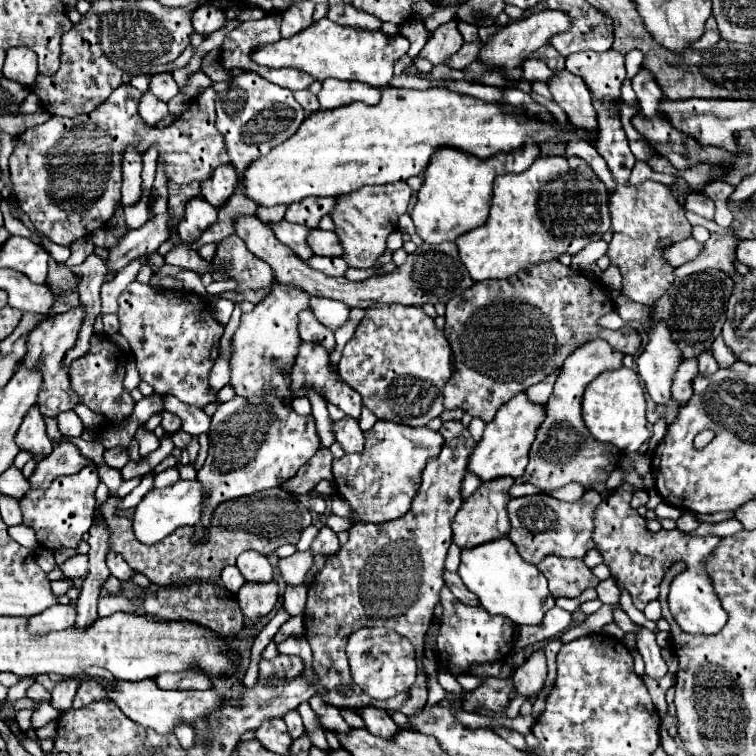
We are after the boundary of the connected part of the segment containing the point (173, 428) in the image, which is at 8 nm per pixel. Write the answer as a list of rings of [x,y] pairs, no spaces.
[[[161,412],[161,426],[163,426],[163,430],[167,432],[167,434],[173,434],[173,432],[177,432],[179,428],[181,428],[181,420],[175,416],[175,414],[171,414],[171,412]]]

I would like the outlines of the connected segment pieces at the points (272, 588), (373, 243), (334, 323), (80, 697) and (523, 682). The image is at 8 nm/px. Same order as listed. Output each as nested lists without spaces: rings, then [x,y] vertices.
[[[269,582],[269,584],[243,584],[243,588],[235,594],[239,608],[245,616],[245,624],[253,624],[255,620],[267,616],[273,606],[279,600],[279,584]]]
[[[385,184],[379,188],[361,188],[351,196],[339,196],[337,208],[331,212],[335,222],[335,234],[343,244],[343,258],[351,268],[371,268],[385,252],[385,240],[389,232],[397,230],[397,218],[407,212],[411,188],[403,184]]]
[[[311,296],[311,310],[315,312],[315,318],[331,328],[333,332],[349,322],[349,308],[343,302],[337,300],[327,300],[327,298],[315,298]]]
[[[85,680],[81,682],[77,694],[75,694],[75,700],[73,700],[73,708],[83,708],[91,702],[97,702],[97,700],[105,700],[105,702],[111,702],[111,698],[107,696],[107,690],[101,686],[99,680]]]
[[[543,650],[533,652],[527,658],[527,662],[513,672],[513,684],[517,688],[517,694],[523,696],[537,694],[543,688],[545,678],[547,678],[547,660]]]

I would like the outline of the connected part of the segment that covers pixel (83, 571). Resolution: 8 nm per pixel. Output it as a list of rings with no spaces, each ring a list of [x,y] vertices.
[[[87,554],[71,556],[71,558],[61,566],[61,570],[65,572],[67,578],[85,578],[85,576],[87,576],[87,568],[89,568],[87,560],[89,560]]]

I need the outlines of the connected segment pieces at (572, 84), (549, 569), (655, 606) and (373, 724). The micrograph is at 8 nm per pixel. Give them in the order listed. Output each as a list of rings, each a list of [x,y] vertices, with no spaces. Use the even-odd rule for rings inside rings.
[[[567,70],[555,74],[549,80],[549,90],[553,94],[553,100],[565,110],[569,122],[575,124],[575,128],[587,128],[587,132],[595,128],[595,132],[599,132],[597,112],[591,104],[591,94],[579,76]]]
[[[547,556],[537,568],[549,580],[549,590],[555,598],[577,598],[581,588],[595,588],[599,578],[583,564],[583,560],[563,560],[557,556]]]
[[[658,600],[649,602],[643,613],[648,620],[657,622],[662,617],[660,602]]]
[[[365,706],[363,712],[361,712],[361,718],[365,720],[365,726],[367,726],[367,730],[371,734],[381,736],[381,738],[387,738],[387,740],[391,740],[391,736],[395,736],[395,732],[401,730],[393,722],[393,718],[389,716],[387,710],[379,710],[379,708],[373,708],[373,706]]]

